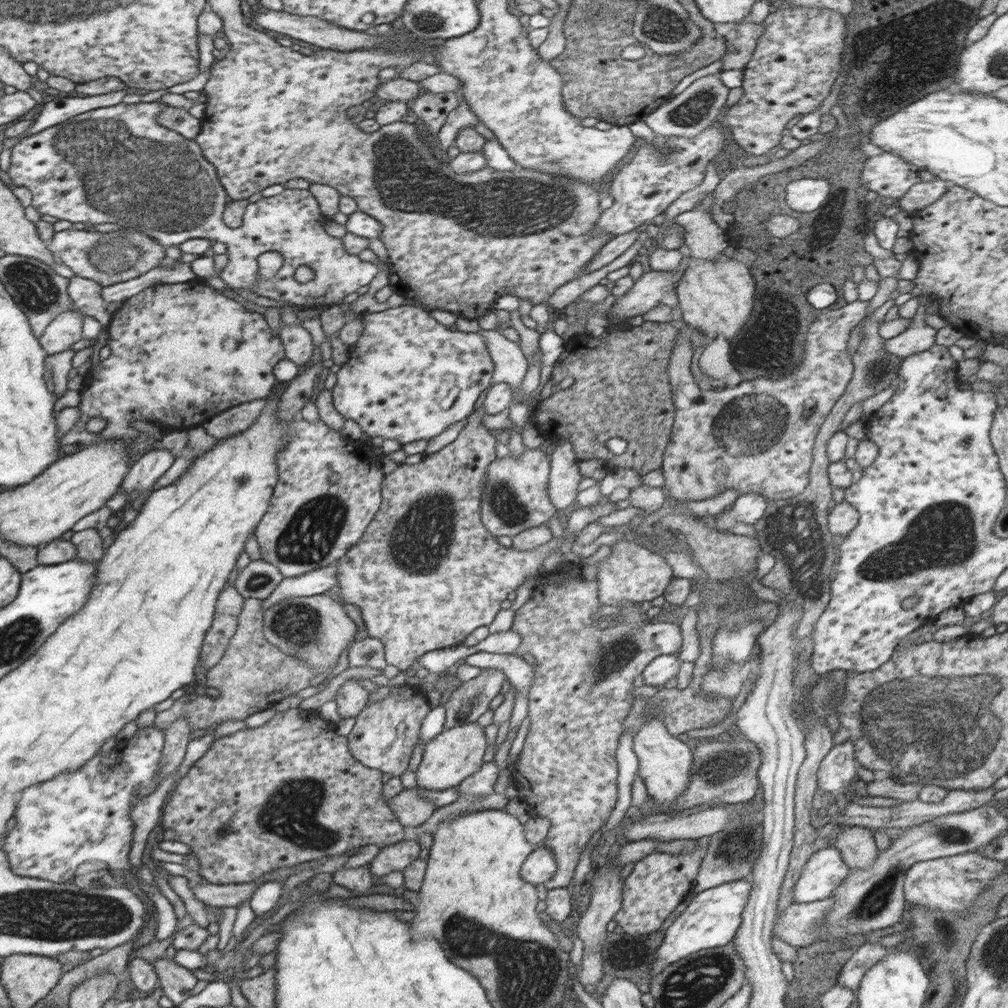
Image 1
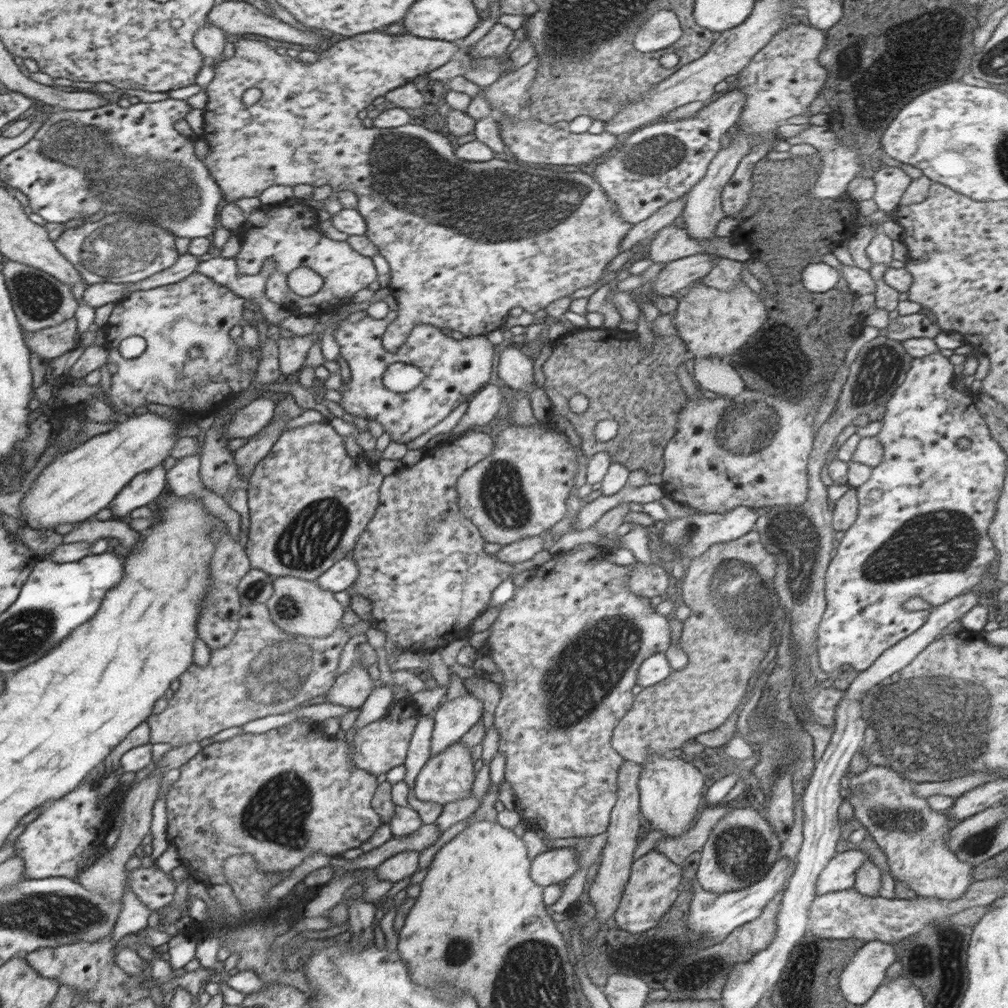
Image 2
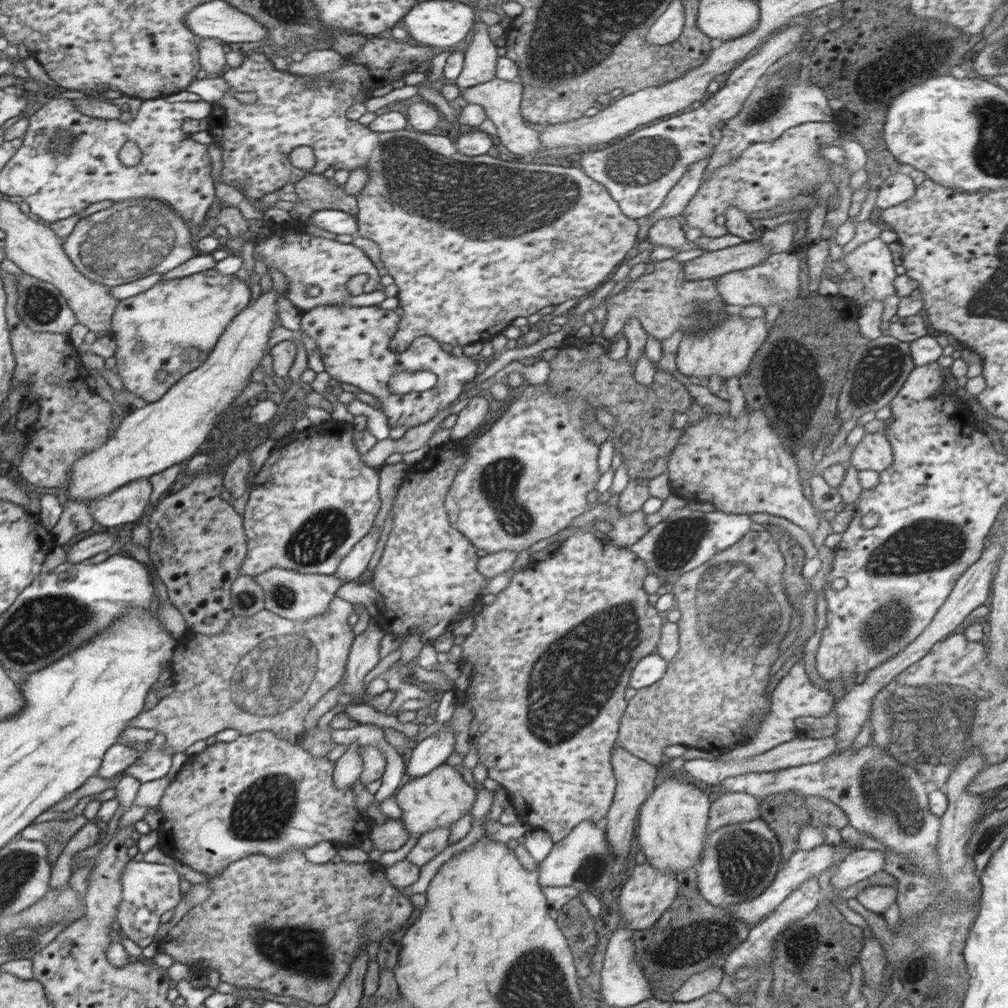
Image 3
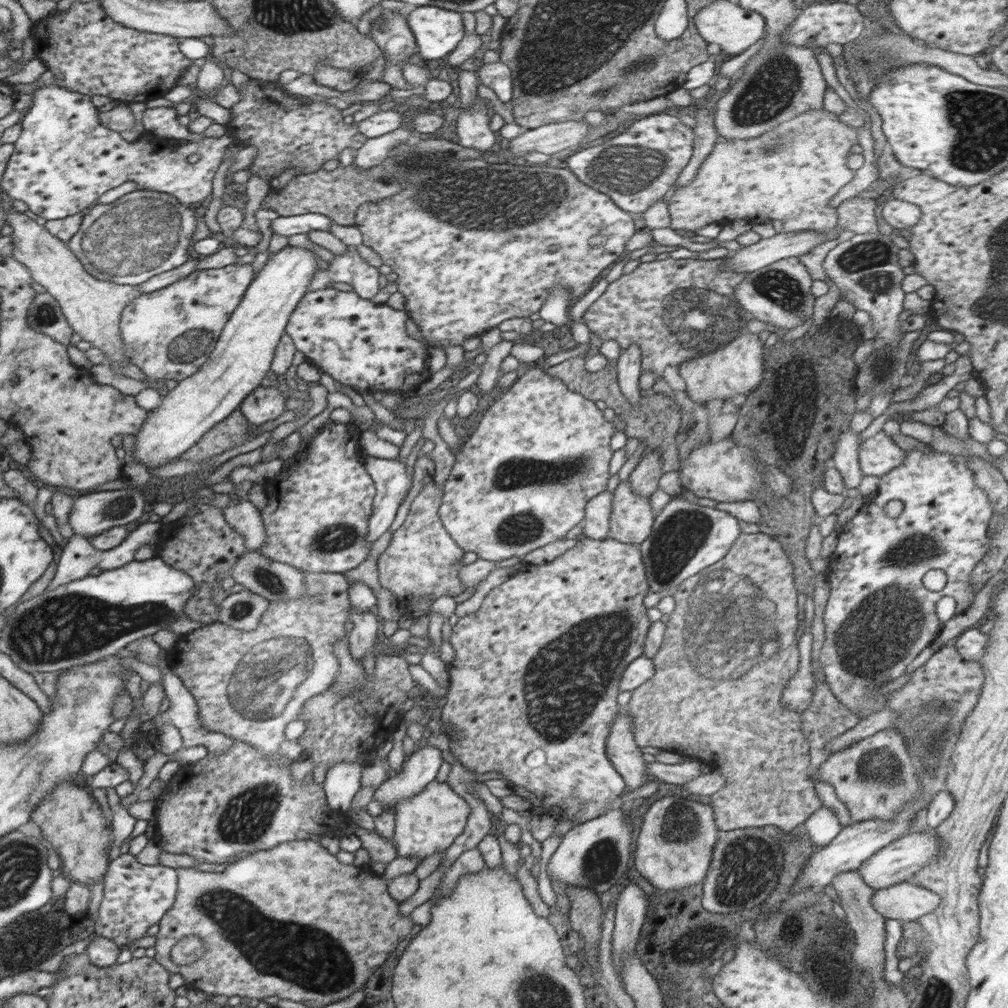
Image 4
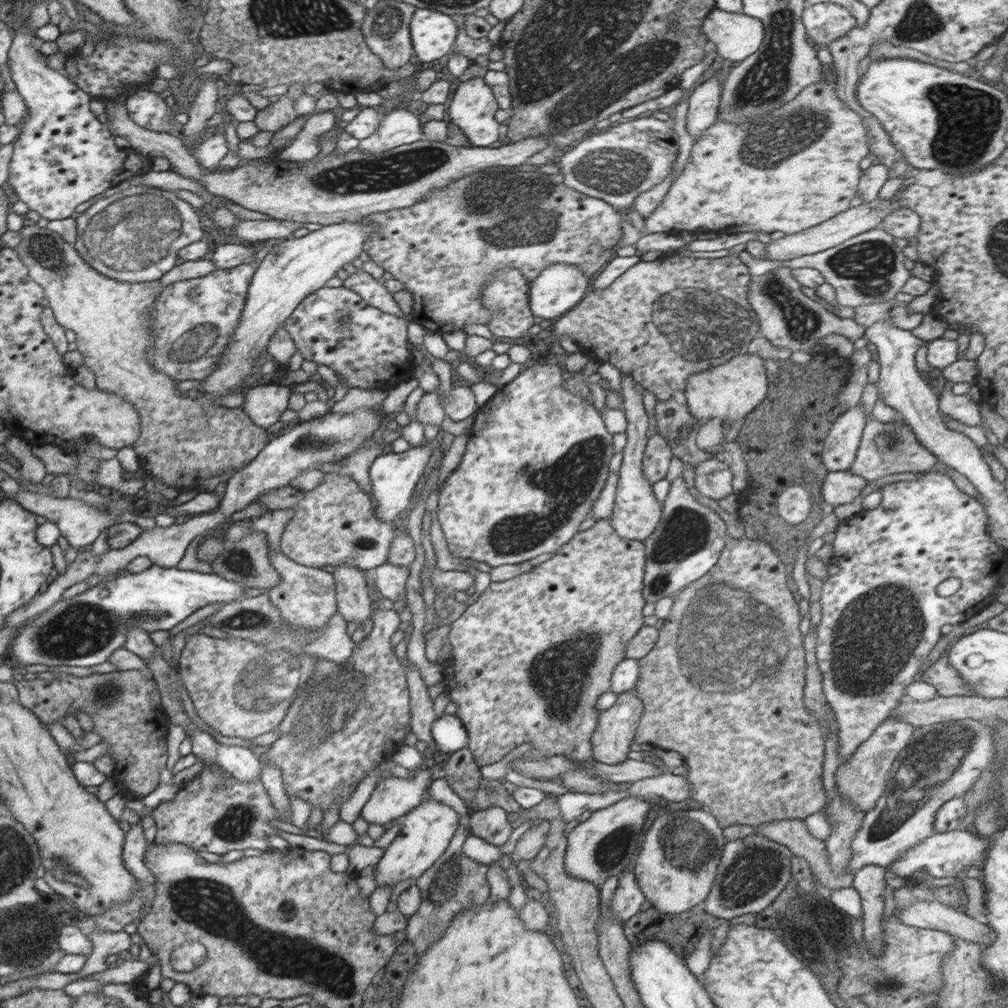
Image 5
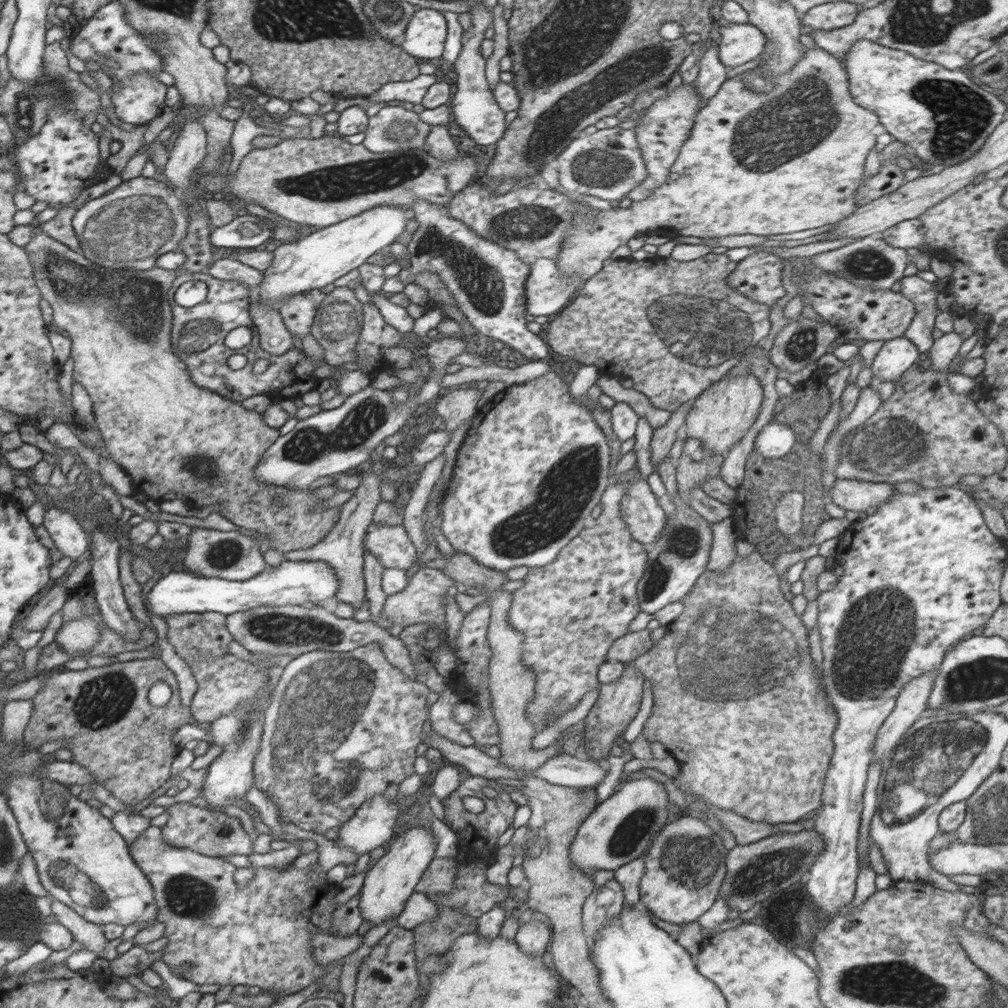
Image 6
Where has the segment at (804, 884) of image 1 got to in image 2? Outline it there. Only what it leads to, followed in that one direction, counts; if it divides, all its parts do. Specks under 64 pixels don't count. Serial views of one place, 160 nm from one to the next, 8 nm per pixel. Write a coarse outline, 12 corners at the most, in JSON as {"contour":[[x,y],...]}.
{"contour":[[861,850],[836,853],[816,881],[816,894],[846,891],[867,860]]}

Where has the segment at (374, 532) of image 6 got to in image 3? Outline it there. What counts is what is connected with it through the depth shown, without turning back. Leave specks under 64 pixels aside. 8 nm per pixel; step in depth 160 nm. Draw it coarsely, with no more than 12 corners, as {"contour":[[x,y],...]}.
{"contour":[[348,426],[274,447],[240,575],[332,575],[370,532],[379,469]]}

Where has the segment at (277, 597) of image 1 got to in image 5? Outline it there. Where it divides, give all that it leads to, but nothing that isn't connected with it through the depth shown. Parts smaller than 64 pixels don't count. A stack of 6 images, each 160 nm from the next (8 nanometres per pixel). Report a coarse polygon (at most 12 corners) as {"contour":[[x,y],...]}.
{"contour":[[438,441],[376,458],[369,468],[376,517],[410,506]]}

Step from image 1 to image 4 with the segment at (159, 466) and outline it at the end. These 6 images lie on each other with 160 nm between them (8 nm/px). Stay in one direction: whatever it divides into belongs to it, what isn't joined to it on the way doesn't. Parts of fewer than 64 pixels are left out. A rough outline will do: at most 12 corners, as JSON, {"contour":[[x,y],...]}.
{"contour":[[135,488],[74,497],[74,535],[94,538],[144,514]]}

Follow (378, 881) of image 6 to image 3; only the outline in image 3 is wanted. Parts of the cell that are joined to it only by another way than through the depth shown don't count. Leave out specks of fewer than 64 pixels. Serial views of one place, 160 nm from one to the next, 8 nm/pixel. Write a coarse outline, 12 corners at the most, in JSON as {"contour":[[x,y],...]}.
{"contour":[[456,769],[400,785],[410,837],[452,826],[477,797]]}

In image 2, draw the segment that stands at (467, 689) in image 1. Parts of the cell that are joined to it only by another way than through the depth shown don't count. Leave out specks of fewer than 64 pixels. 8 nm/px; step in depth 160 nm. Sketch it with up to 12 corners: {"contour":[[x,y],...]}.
{"contour":[[472,693],[445,699],[434,714],[430,758],[482,718]]}

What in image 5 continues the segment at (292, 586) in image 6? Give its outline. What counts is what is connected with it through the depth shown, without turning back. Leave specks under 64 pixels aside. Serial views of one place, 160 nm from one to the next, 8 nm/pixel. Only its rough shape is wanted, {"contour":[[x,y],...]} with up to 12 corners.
{"contour":[[153,564],[58,601],[6,653],[96,666],[244,583]]}

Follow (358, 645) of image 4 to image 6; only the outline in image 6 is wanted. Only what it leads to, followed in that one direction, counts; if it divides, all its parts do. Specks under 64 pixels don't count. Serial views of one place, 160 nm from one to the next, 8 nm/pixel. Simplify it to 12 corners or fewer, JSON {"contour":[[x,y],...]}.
{"contour":[[381,469],[341,506],[318,544],[283,553],[288,561],[327,562],[335,597],[357,610],[365,598],[363,542],[382,502]]}

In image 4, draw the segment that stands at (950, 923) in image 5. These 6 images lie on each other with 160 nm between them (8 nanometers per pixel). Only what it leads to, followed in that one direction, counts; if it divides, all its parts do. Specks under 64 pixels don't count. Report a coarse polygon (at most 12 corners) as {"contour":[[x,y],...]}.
{"contour":[[902,882],[876,890],[871,903],[886,919],[914,921],[941,896]]}

